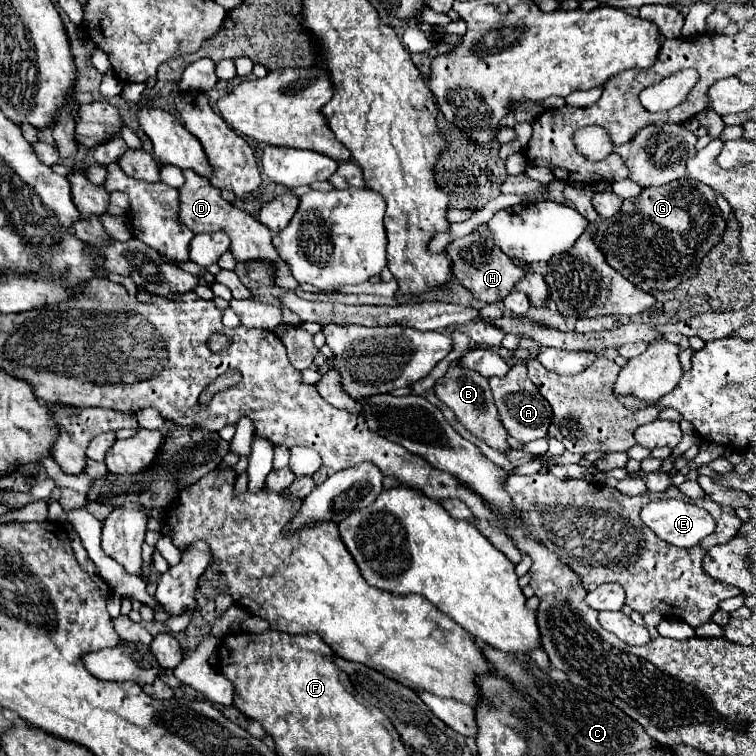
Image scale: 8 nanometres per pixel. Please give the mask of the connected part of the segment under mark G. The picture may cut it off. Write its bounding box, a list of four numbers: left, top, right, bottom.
[595,176,725,292]

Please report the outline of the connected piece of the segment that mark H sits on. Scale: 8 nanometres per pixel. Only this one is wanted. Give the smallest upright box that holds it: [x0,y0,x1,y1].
[447,232,533,304]

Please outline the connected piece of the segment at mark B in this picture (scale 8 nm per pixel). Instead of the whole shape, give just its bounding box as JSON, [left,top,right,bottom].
[435,364,509,452]

